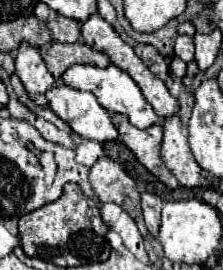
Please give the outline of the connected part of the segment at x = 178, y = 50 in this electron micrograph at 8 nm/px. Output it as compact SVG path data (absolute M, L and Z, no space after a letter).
M183 34L183 36L179 36L179 38L175 40L175 56L179 56L179 58L185 60L185 62L191 62L191 60L193 60L193 56L195 56L193 36Z

